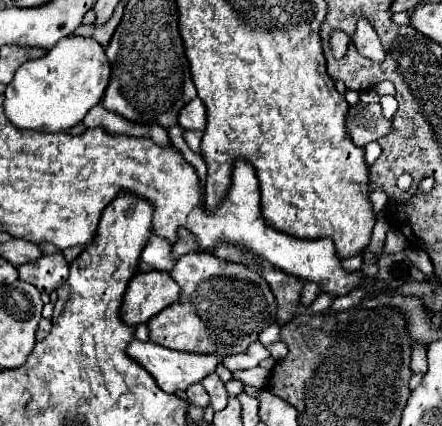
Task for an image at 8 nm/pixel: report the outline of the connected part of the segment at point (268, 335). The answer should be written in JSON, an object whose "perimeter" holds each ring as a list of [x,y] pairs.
{"perimeter":[[[270,325],[268,329],[264,329],[264,331],[260,333],[260,343],[262,343],[264,347],[268,347],[270,343],[274,343],[274,341],[280,341],[280,335],[278,335],[278,331],[280,331],[280,327],[278,327],[278,325]]]}

